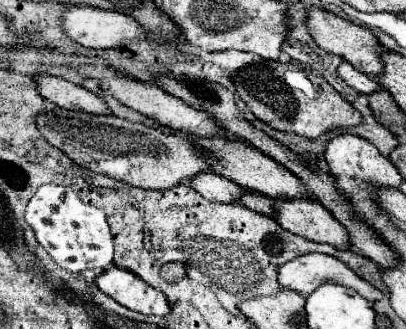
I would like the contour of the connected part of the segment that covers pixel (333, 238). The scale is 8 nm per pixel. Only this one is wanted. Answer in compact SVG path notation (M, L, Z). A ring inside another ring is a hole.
M275 198L273 208L277 224L285 230L309 240L327 242L335 248L351 248L345 226L337 224L337 220L317 200Z

